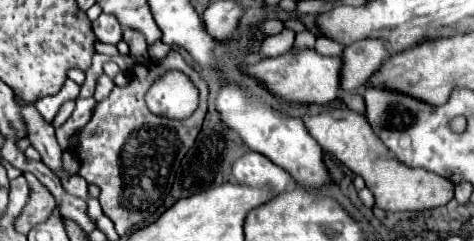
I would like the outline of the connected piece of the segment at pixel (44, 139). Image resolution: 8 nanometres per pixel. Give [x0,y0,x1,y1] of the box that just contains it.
[16,97,72,177]

